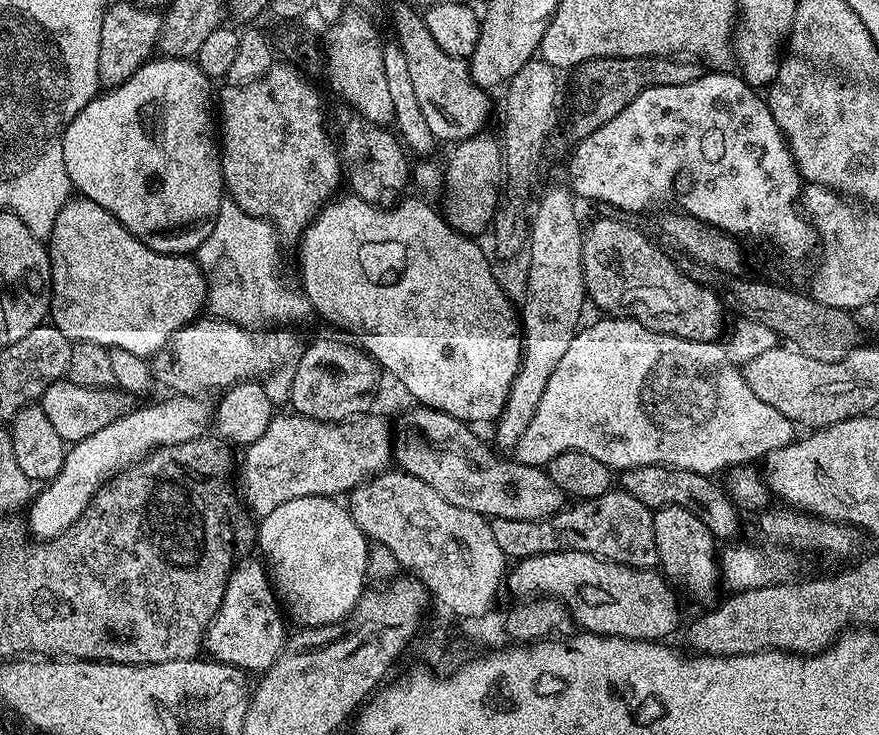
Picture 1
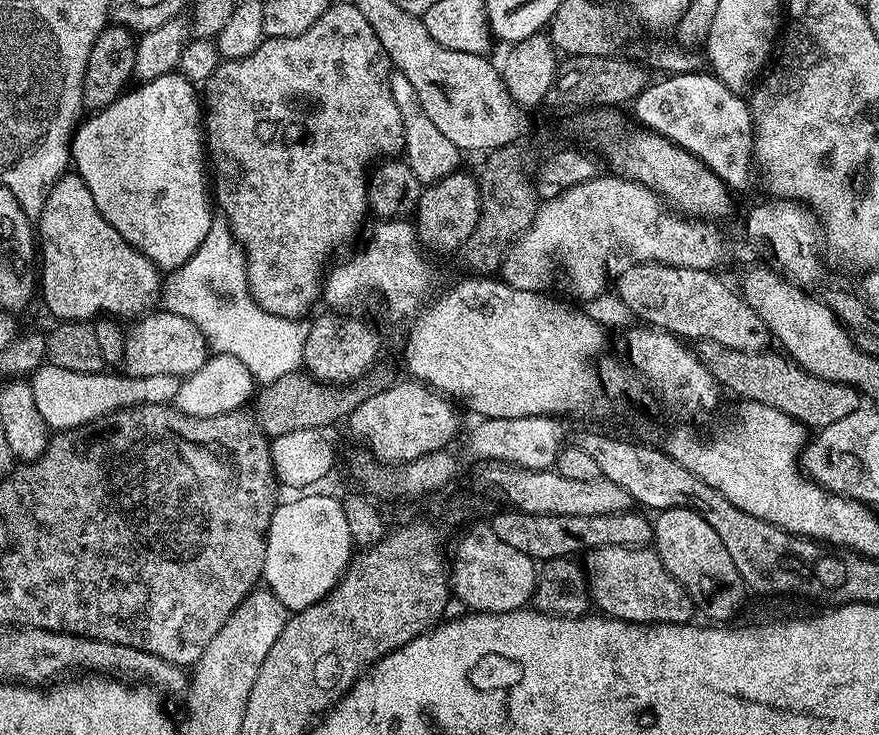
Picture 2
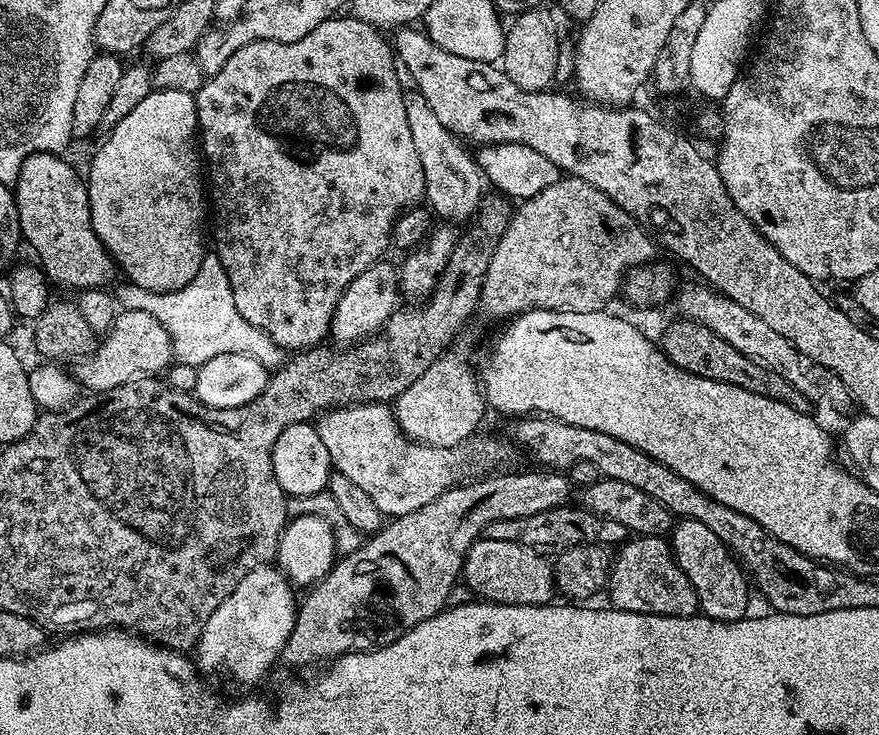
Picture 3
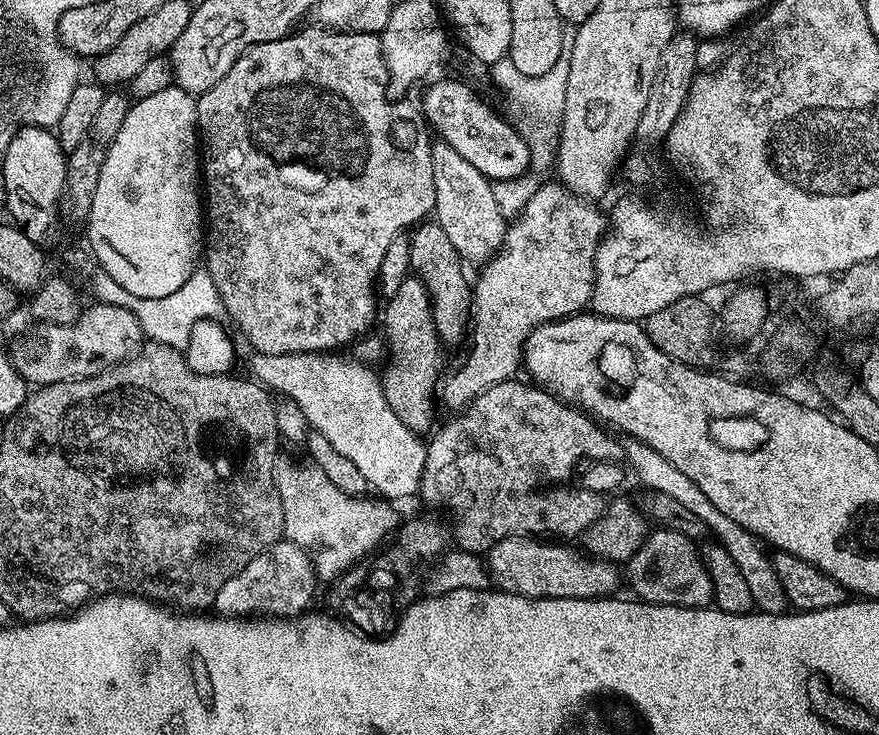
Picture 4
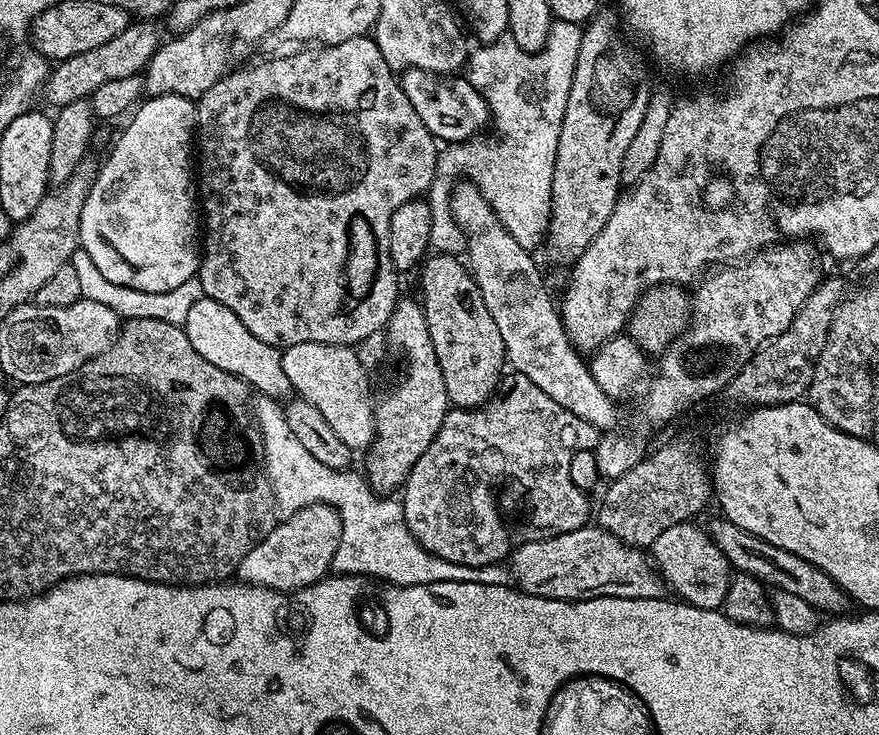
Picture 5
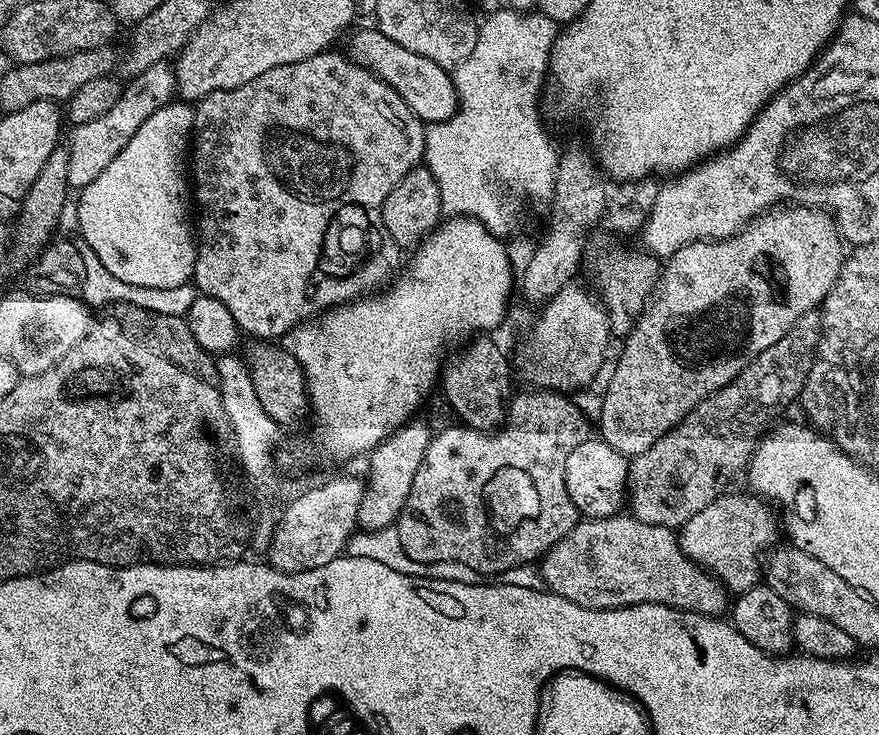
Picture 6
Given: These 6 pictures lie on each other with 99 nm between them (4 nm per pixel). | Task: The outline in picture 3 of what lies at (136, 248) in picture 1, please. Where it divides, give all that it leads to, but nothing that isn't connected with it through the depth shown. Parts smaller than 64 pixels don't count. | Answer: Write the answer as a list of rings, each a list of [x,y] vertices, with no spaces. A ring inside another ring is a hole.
[[[35,152],[26,158],[14,185],[20,234],[23,243],[40,255],[44,275],[53,285],[77,290],[103,289],[113,283],[112,275],[118,272],[118,265],[96,237],[87,183],[64,158],[55,152]]]

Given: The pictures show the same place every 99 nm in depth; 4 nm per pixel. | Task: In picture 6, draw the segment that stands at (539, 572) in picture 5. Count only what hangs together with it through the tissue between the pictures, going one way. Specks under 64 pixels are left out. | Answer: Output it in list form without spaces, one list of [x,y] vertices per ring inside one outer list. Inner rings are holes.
[[[617,514],[590,520],[577,519],[574,530],[566,534],[538,564],[544,588],[578,606],[587,608],[625,608],[635,604],[661,604],[703,616],[725,615],[730,596],[723,584],[705,568],[687,560],[680,550],[677,533],[666,526],[650,526],[631,514]]]

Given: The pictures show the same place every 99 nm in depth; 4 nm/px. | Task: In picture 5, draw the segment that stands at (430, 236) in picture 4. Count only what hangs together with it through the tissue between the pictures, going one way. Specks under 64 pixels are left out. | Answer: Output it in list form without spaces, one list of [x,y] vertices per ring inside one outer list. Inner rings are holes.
[[[448,254],[429,255],[420,266],[421,305],[424,309],[427,328],[430,330],[430,340],[434,343],[434,352],[445,379],[447,398],[453,407],[478,408],[483,407],[495,395],[504,376],[506,368],[505,346],[502,334],[495,325],[490,310],[486,308],[485,300],[478,290],[476,280],[463,261],[458,262]]]

